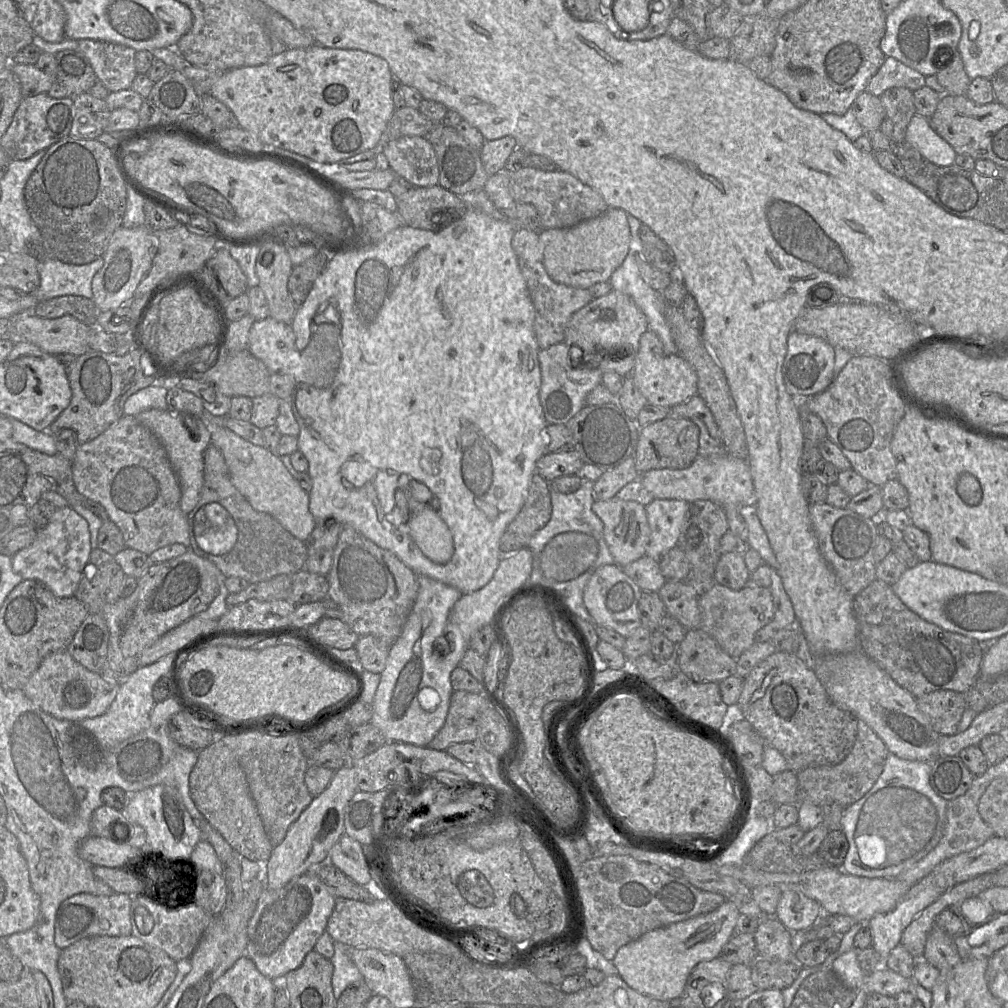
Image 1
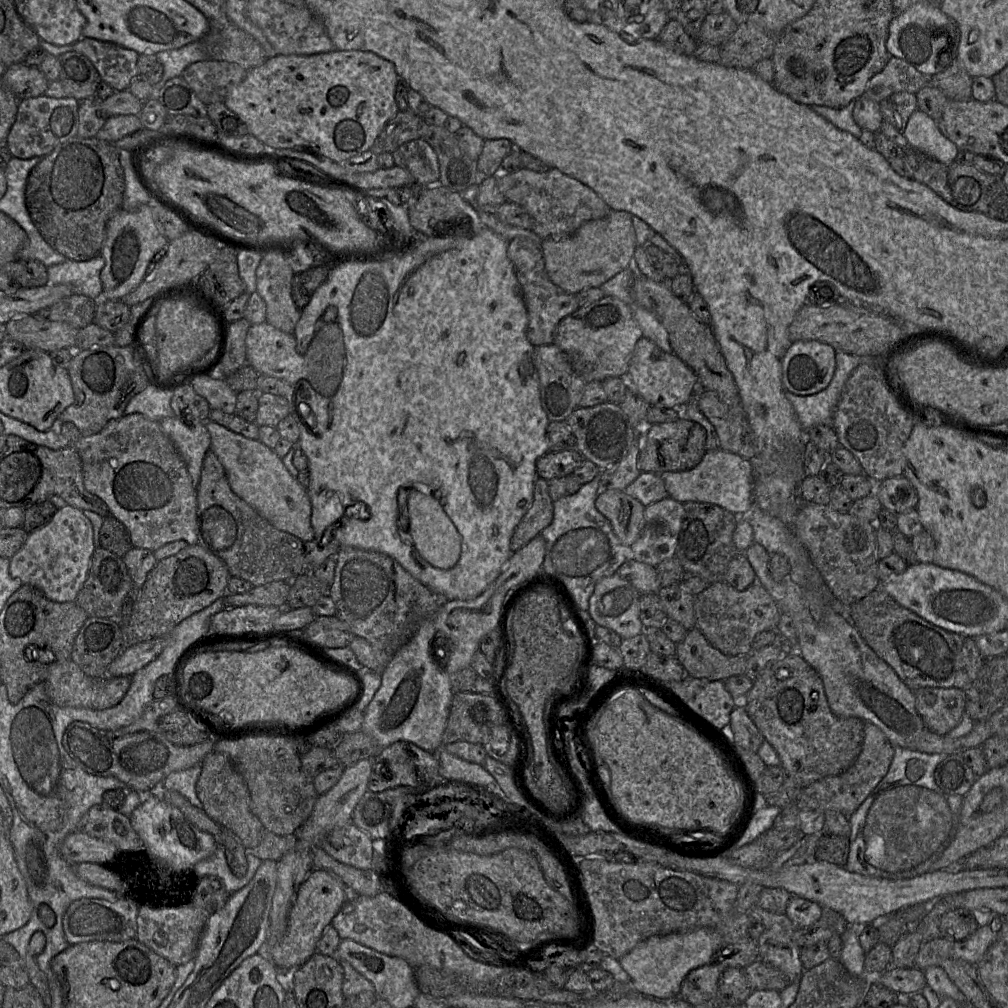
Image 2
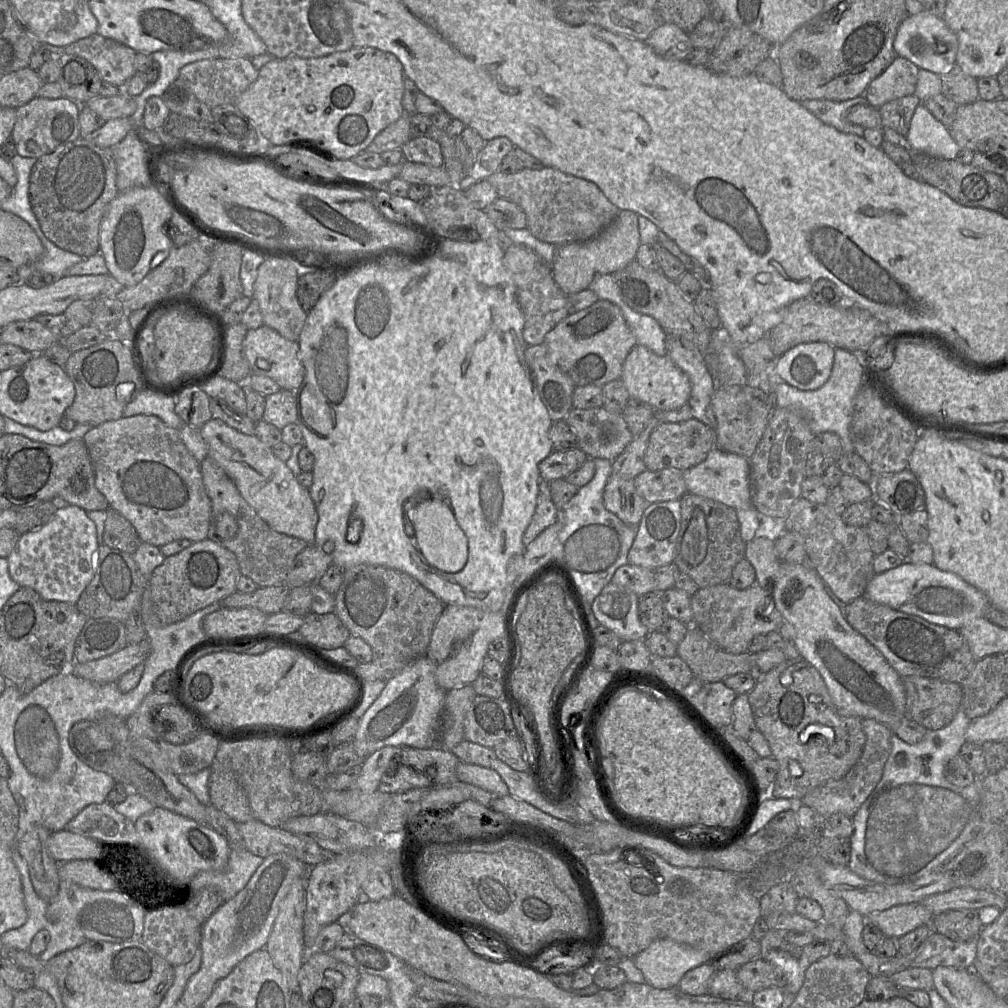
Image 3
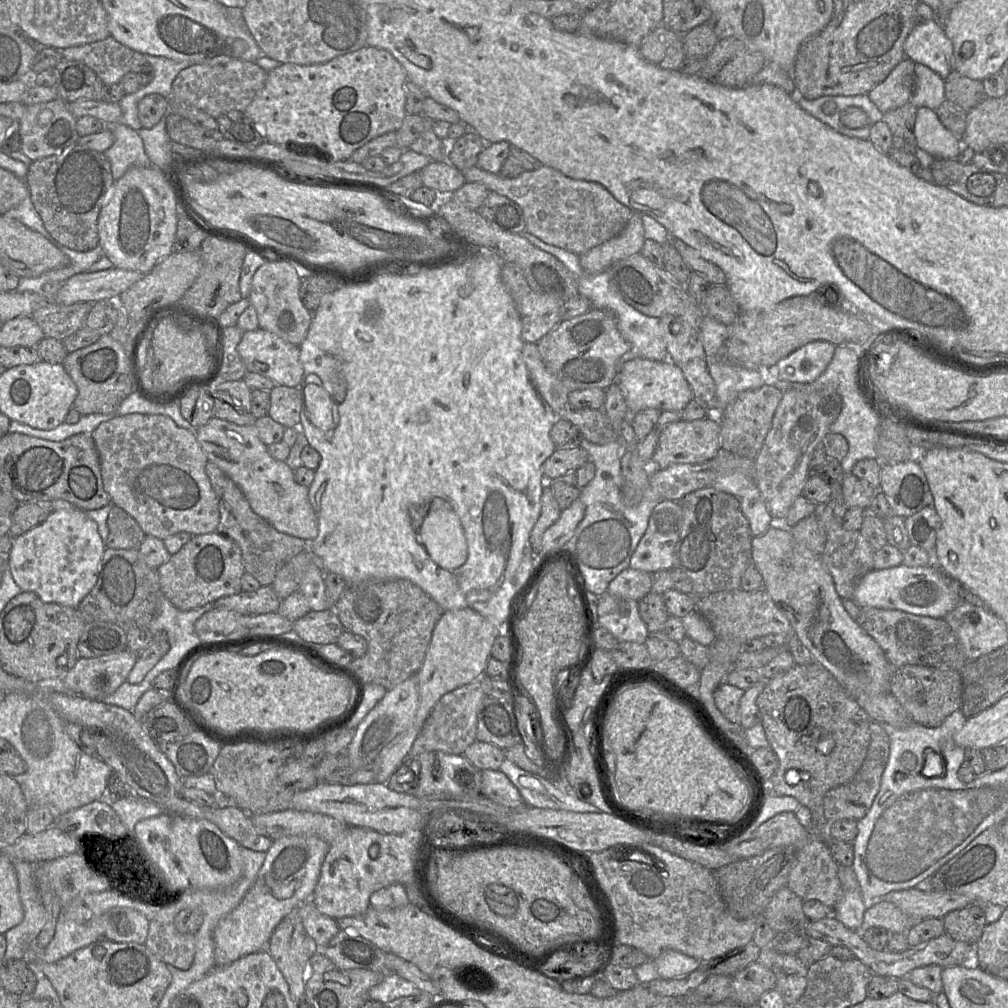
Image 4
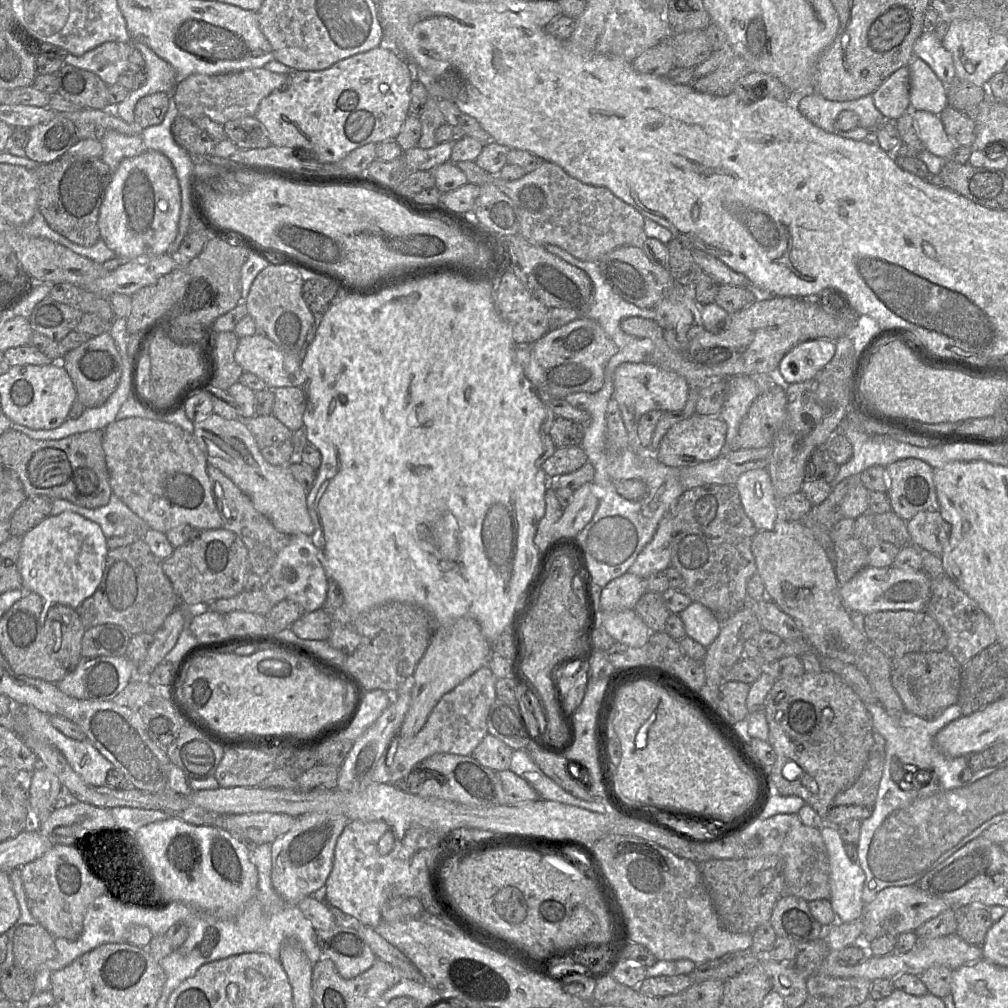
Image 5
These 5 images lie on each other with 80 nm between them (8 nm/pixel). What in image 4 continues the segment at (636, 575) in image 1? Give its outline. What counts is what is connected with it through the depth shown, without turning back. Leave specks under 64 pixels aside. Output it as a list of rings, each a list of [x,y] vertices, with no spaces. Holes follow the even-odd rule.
[[[627,568],[608,585],[607,593],[612,596],[641,600],[651,592],[652,574]]]

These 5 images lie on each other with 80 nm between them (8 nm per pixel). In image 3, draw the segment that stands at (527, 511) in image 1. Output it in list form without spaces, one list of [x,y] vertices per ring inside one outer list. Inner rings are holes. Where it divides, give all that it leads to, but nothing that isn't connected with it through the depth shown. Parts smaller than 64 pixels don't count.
[[[541,479],[537,496],[537,505],[530,524],[526,528],[522,542],[527,547],[546,528],[558,520],[559,509],[552,501],[549,482]]]

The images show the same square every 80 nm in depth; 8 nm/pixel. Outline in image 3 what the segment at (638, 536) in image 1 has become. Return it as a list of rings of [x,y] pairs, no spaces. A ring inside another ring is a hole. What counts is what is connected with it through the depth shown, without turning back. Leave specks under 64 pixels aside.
[[[617,474],[610,475],[603,502],[607,510],[628,525],[638,525],[644,510],[651,504],[638,493],[634,479],[623,479]]]

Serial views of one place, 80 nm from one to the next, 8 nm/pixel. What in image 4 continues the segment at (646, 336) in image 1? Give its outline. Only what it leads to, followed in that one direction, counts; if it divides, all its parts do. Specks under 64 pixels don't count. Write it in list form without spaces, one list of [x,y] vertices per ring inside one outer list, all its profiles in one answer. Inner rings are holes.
[[[635,358],[620,366],[617,383],[627,404],[624,420],[632,423],[635,414],[644,409],[682,411],[693,400],[692,389],[682,371],[670,360]]]

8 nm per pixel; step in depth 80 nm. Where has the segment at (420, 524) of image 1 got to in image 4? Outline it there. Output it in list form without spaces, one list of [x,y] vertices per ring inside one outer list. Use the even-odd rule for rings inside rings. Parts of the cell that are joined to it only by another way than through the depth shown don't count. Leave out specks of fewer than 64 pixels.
[[[446,499],[431,500],[415,537],[432,561],[441,568],[456,569],[467,560],[468,547],[463,527]]]

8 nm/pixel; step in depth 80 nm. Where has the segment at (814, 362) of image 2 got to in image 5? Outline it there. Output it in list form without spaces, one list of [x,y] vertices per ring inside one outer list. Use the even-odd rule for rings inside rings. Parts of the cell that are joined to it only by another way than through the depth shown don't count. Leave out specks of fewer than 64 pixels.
[[[815,339],[799,343],[780,361],[778,372],[784,384],[813,378],[834,356],[836,340]]]

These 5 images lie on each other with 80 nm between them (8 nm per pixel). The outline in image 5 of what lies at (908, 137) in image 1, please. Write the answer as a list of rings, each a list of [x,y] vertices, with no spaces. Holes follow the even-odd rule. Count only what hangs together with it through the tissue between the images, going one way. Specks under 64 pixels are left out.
[[[910,109],[910,113],[917,122],[919,136],[928,152],[949,159],[957,146],[946,134],[939,115],[923,110]]]

